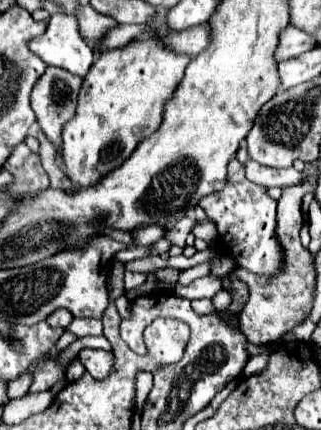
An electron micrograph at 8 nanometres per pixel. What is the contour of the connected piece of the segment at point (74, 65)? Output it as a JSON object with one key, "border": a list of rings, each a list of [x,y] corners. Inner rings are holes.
{"border":[[[54,16],[48,22],[46,32],[34,38],[28,46],[48,66],[64,68],[80,78],[84,78],[94,64],[94,54],[78,34],[76,22],[66,16]]]}

